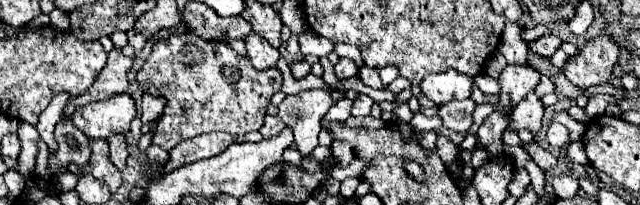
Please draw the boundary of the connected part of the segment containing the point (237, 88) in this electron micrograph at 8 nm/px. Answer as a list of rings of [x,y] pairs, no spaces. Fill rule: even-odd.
[[[174,33],[152,47],[152,53],[136,73],[136,83],[142,91],[156,87],[166,97],[168,105],[152,143],[170,151],[180,141],[210,131],[226,131],[236,137],[258,131],[270,97],[282,87],[282,73],[278,69],[256,71],[228,43],[206,41],[194,33]]]

